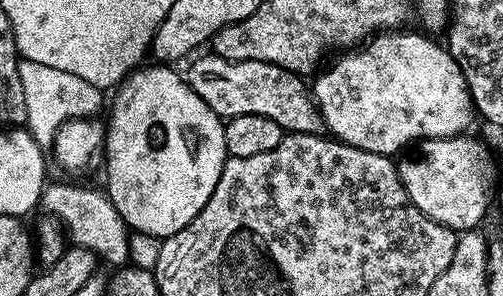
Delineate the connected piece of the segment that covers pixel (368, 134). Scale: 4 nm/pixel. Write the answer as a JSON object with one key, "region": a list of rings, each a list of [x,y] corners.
{"region":[[[386,31],[374,36],[364,47],[338,56],[341,58],[326,73],[318,72],[317,82],[312,82],[311,92],[324,128],[345,145],[372,153],[397,155],[400,149],[408,150],[414,143],[464,134],[473,117],[475,121],[473,96],[465,72],[448,48],[444,44],[436,45],[424,37],[427,36],[424,32],[401,32]]]}

